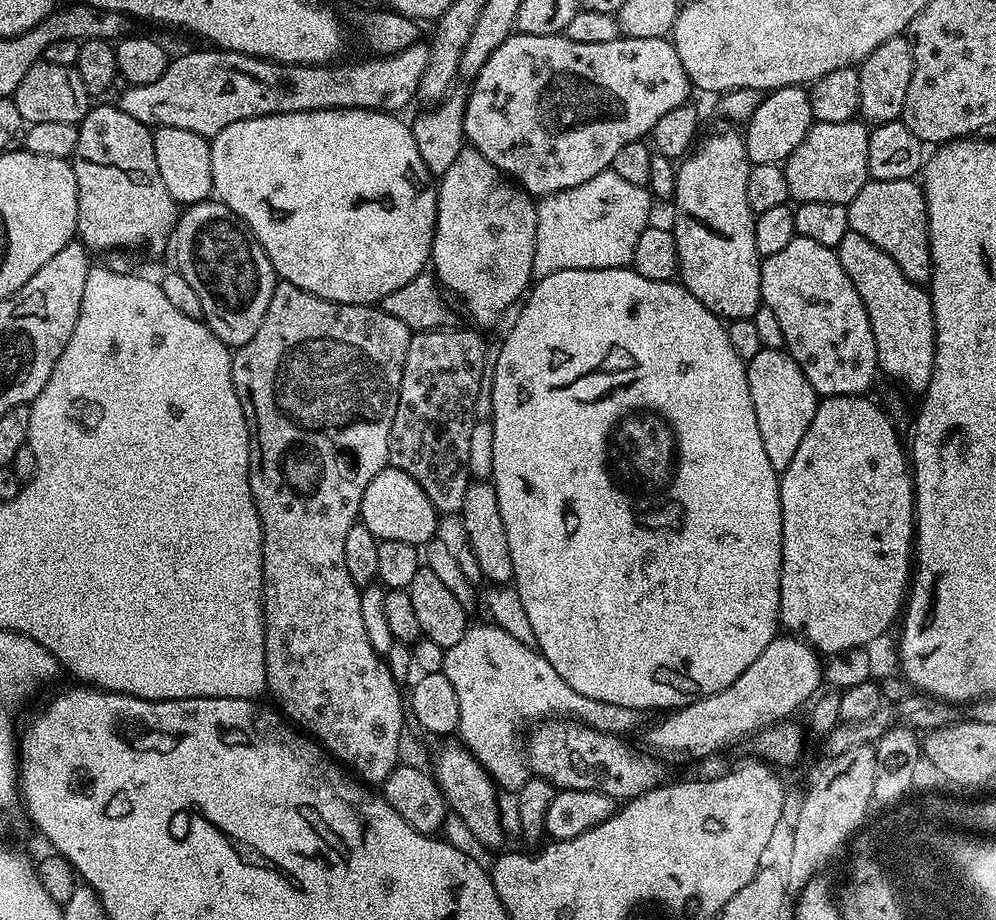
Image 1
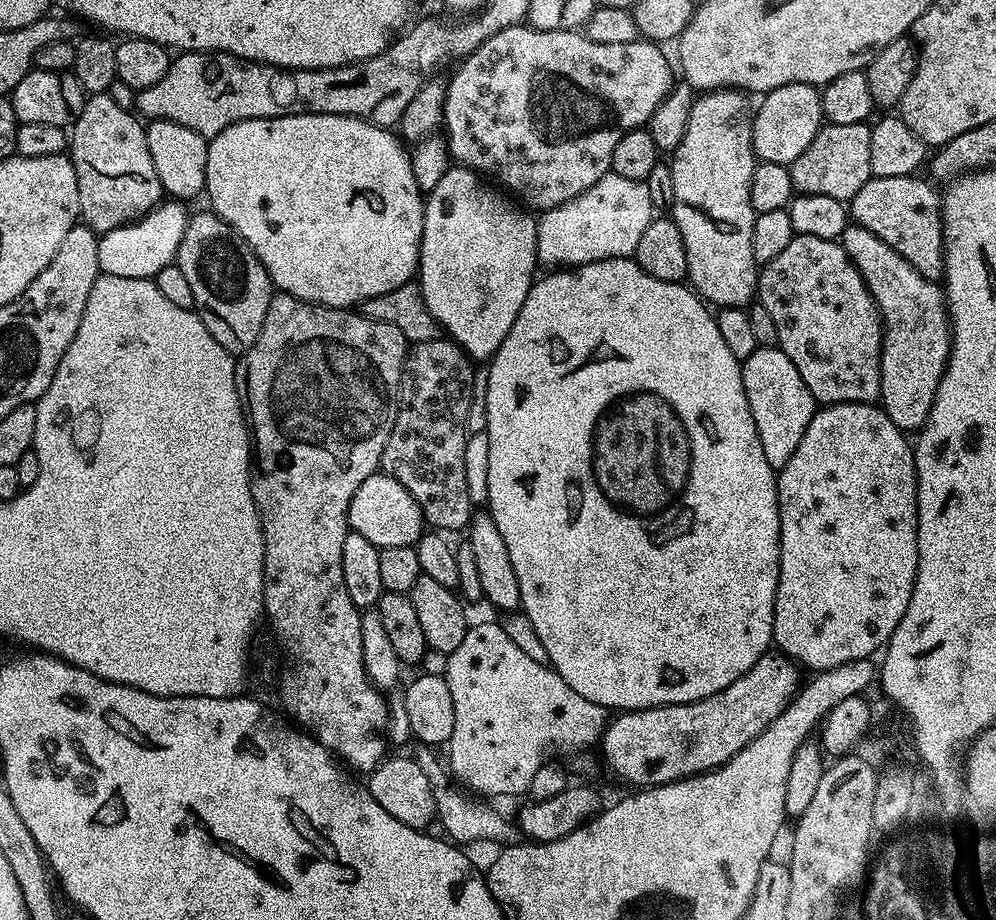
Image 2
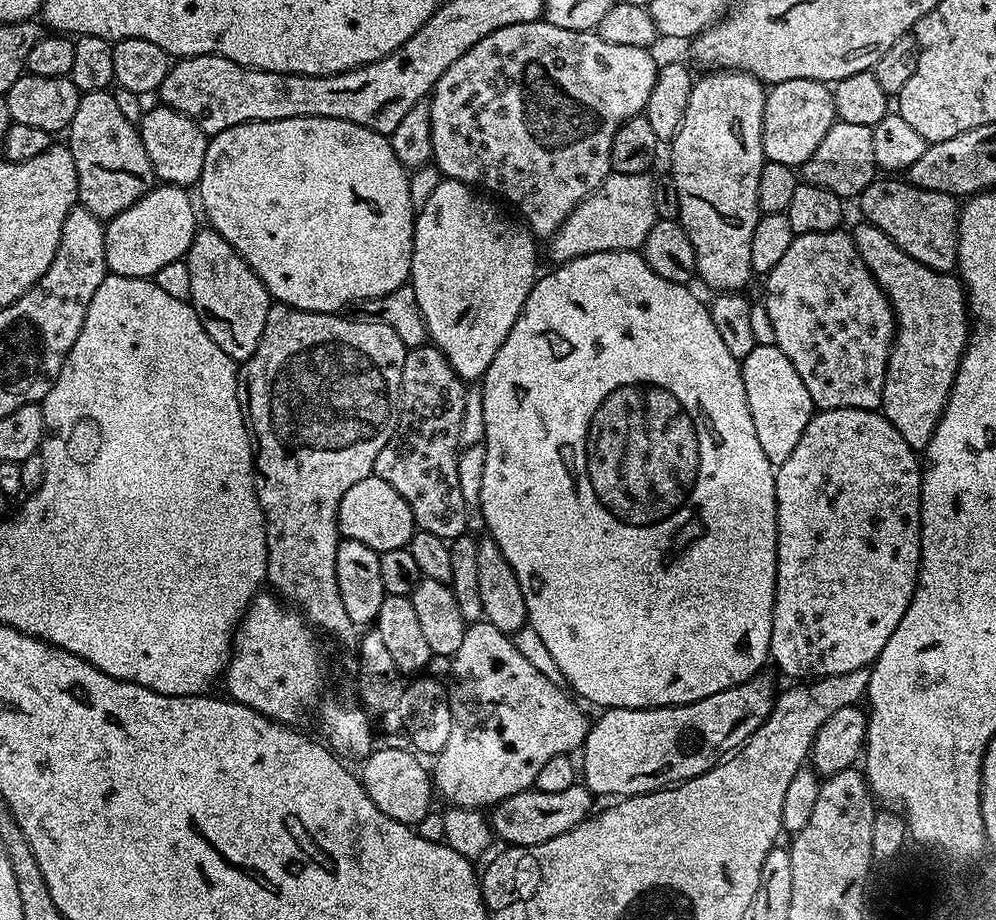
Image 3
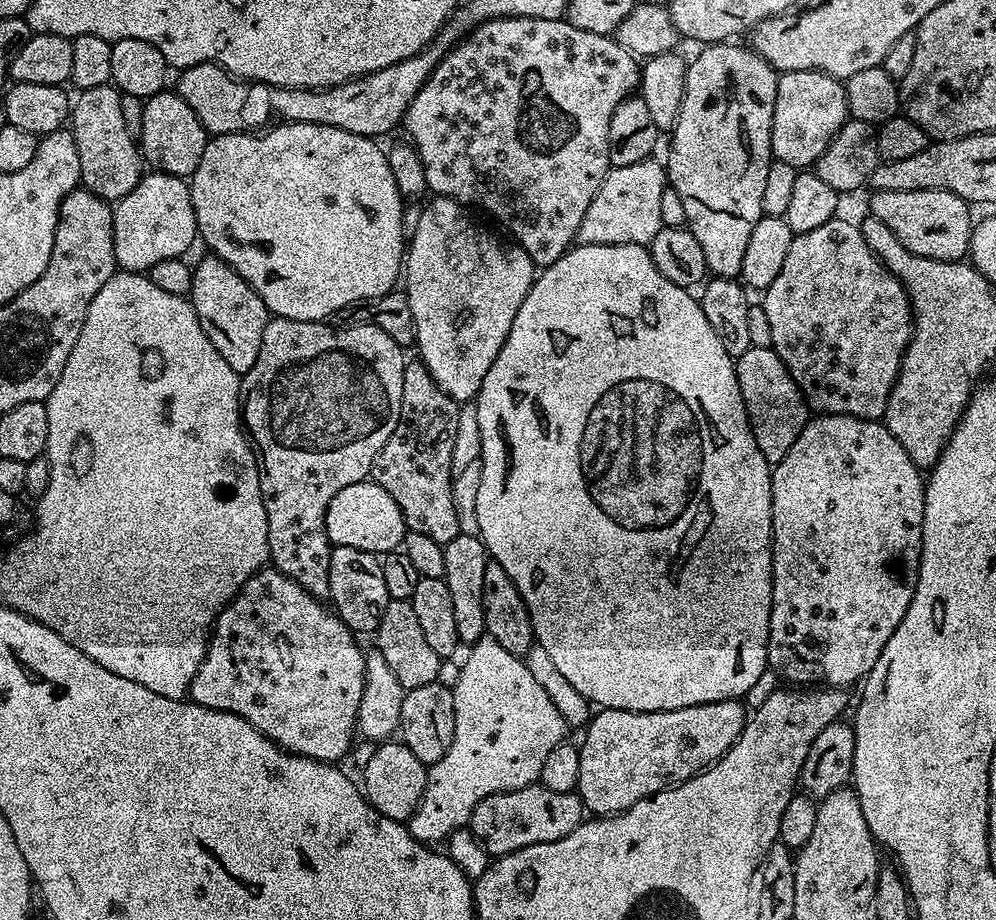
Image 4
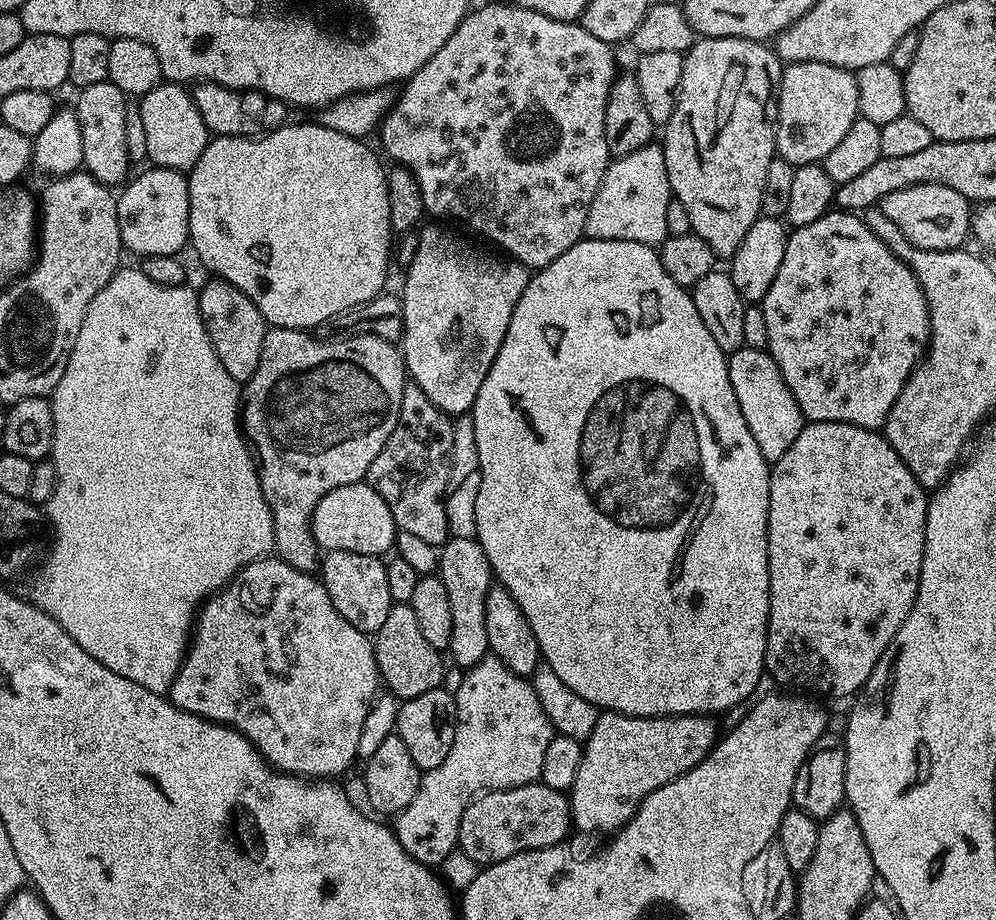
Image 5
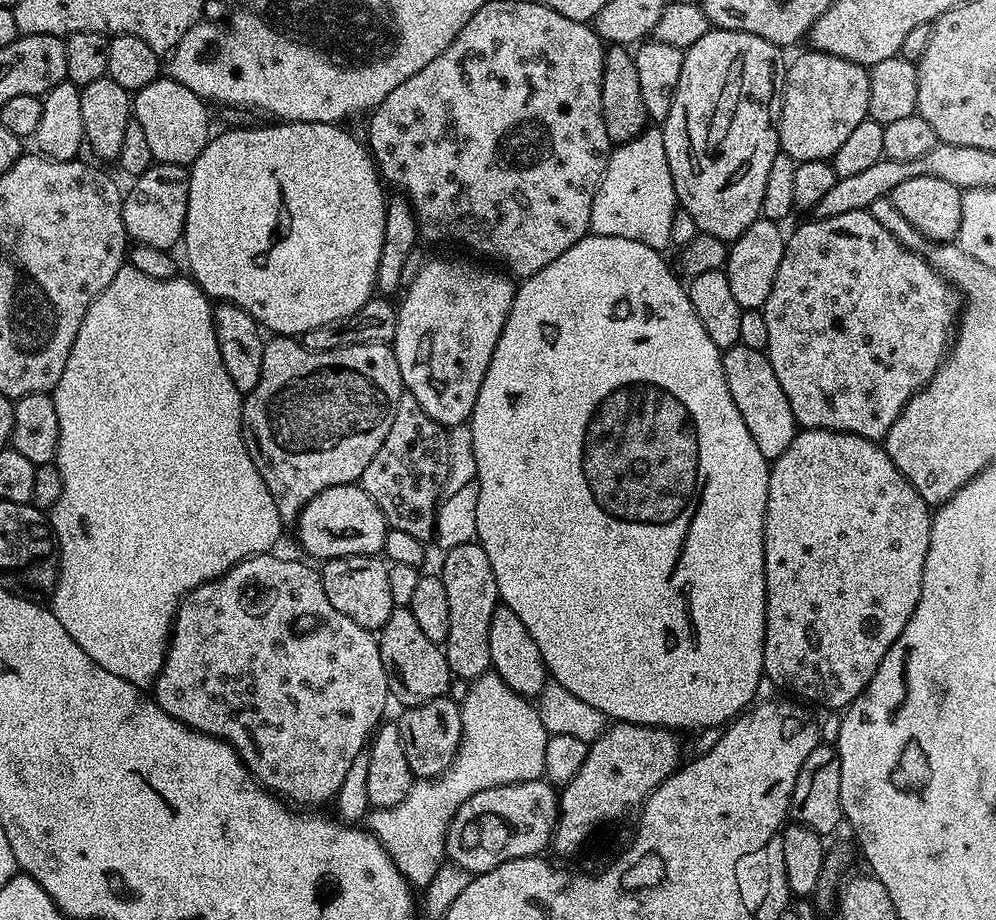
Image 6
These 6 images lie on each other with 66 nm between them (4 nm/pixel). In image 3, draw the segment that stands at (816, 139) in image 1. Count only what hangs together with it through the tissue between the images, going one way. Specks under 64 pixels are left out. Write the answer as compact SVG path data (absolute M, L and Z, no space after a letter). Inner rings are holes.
M837 122L826 130L818 150L802 165L802 180L805 184L822 186L841 198L859 197L861 192L877 179L878 169L874 162L874 138L870 126L857 126L854 122Z

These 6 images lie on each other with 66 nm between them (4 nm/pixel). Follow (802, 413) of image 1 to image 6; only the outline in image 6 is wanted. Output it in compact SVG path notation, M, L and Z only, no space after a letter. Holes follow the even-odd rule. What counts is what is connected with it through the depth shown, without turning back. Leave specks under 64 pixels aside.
M739 343L732 348L723 349L724 373L726 386L730 386L730 398L734 398L734 406L738 406L738 414L742 414L742 422L746 422L746 430L750 430L750 438L762 450L768 461L786 454L786 446L794 442L798 425L794 418L794 410L790 410L790 402L786 402L786 394L774 375L774 366L770 366L767 355L758 350L750 350Z

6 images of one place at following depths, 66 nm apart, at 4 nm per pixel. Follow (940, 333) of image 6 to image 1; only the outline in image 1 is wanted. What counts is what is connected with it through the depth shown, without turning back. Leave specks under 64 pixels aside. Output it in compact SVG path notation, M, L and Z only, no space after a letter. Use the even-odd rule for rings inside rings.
M796 235L790 242L786 242L783 250L778 250L778 254L770 254L763 257L760 262L760 298L763 307L774 310L778 317L778 323L782 325L784 335L784 348L788 355L798 362L802 374L806 374L806 382L816 392L817 397L825 396L863 396L869 390L868 387L875 382L878 377L878 361L876 359L876 343L874 342L874 330L870 330L870 318L866 314L866 306L862 306L862 298L858 298L858 290L854 290L854 282L846 278L846 270L842 270L842 262L838 258L836 249L822 246L822 242L814 242L814 238Z

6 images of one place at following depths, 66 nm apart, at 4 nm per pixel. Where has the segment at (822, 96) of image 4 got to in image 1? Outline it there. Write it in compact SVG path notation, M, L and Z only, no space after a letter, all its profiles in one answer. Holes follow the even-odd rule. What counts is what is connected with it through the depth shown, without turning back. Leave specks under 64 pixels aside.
M803 87L777 88L769 91L761 99L754 110L754 114L743 129L746 154L752 164L779 164L783 165L790 153L795 150L802 138L812 128L814 117L812 115L812 98Z

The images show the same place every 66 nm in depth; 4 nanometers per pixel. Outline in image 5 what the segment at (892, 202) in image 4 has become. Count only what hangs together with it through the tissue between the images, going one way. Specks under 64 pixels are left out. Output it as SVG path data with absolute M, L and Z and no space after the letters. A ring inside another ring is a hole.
M915 184L906 186L906 190L894 190L886 194L878 205L882 214L886 214L914 242L914 246L922 246L922 250L954 250L964 248L970 240L972 230L973 205L958 190L950 190L950 186L937 184Z

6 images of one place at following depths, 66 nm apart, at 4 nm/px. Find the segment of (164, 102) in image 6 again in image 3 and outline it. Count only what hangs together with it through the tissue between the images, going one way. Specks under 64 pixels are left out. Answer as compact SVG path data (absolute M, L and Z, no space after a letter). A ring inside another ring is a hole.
M149 107L138 123L142 146L146 146L146 158L150 158L150 166L160 184L175 184L177 188L191 189L191 184L192 187L199 185L202 162L206 162L209 137L186 114L182 114L173 108L155 107L152 109Z

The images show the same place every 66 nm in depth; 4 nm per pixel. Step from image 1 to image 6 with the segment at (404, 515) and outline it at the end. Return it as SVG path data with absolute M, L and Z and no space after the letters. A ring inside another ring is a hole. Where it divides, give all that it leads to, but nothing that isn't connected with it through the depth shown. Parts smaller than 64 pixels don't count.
M359 483L330 486L322 490L302 509L294 521L300 544L320 562L339 556L375 556L383 553L388 523L378 510L378 502L366 494Z

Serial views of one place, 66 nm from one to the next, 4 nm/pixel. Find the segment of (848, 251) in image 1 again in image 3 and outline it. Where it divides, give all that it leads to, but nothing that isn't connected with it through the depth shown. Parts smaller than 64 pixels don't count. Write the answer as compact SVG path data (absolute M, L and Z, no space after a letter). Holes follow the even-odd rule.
M860 222L850 235L862 262L866 262L870 274L888 295L896 316L896 338L886 366L880 408L908 445L922 450L942 418L964 347L968 345L970 313L964 285L959 275L935 272L930 266L922 266L922 262L914 262L878 226Z

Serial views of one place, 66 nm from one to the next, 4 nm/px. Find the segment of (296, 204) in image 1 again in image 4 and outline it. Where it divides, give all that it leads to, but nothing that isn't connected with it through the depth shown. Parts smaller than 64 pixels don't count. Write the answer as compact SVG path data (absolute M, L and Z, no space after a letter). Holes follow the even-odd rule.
M280 122L259 134L235 132L212 136L206 150L202 150L202 162L193 170L190 177L196 231L199 239L211 255L226 262L262 298L272 316L294 318L295 320L327 321L342 306L357 304L359 300L376 300L397 287L402 276L402 265L406 255L406 237L404 234L405 197L400 195L394 174L390 174L385 149L379 148L377 141L370 136L350 134L350 130L338 130L338 126L321 124L293 124Z

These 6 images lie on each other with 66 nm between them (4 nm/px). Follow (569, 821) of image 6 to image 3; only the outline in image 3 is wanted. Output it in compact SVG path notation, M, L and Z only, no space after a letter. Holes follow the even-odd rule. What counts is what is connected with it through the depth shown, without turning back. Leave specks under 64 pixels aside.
M757 674L745 684L734 686L730 690L722 690L718 694L710 694L710 698L702 698L689 704L672 704L669 708L605 708L600 717L591 721L588 737L582 745L582 783L593 794L608 792L615 784L624 784L625 793L637 791L636 783L645 792L658 792L669 787L670 781L683 782L692 780L704 772L709 772L729 754L745 744L762 726L762 722L770 714L774 691L772 680L765 674Z

